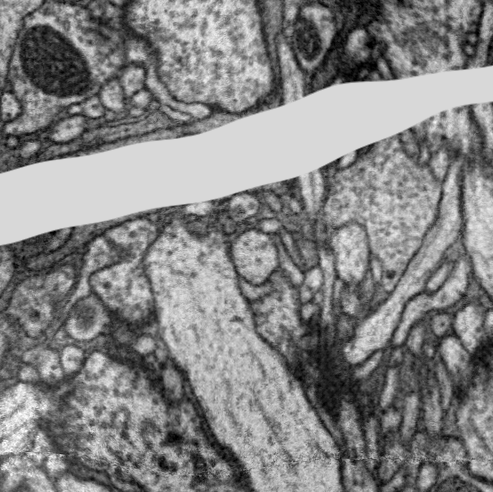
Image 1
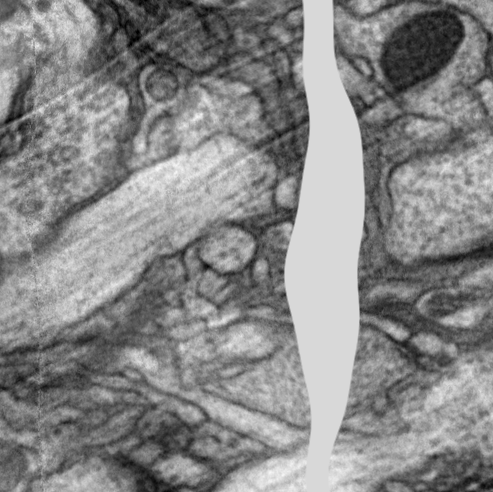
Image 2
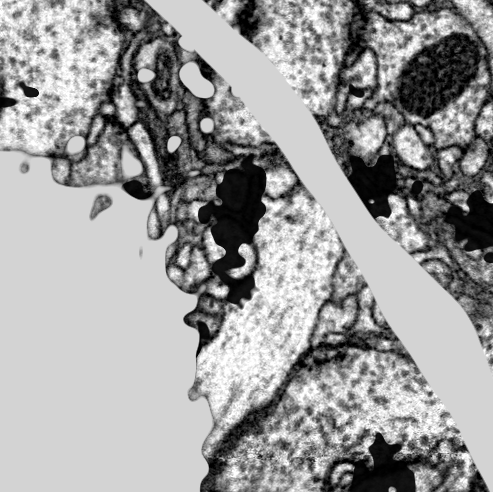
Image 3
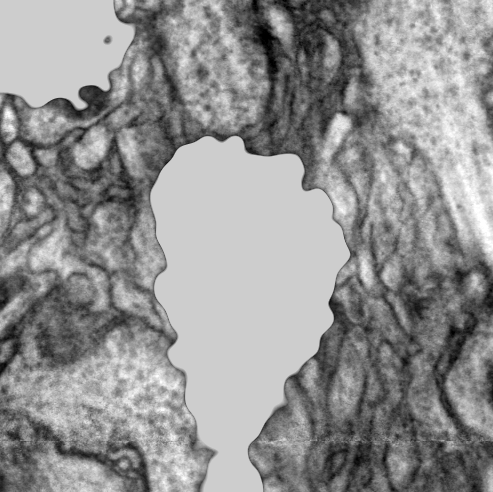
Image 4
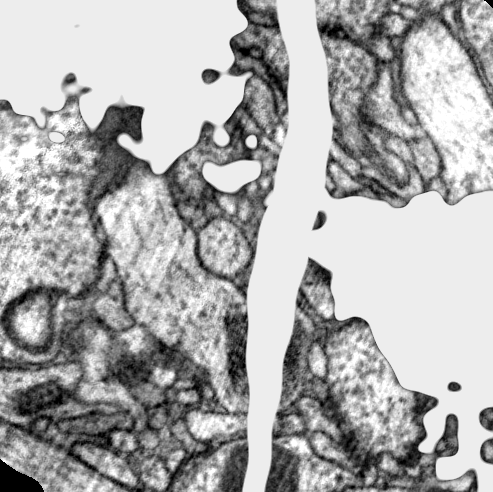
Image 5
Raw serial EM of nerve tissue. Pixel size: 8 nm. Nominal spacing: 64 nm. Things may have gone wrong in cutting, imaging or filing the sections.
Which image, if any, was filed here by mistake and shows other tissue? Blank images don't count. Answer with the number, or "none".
none

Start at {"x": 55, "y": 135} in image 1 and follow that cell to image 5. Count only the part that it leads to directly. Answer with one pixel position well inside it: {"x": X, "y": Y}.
{"x": 204, "y": 426}

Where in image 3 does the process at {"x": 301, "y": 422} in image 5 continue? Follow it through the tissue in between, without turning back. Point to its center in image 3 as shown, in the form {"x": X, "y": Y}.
{"x": 392, "y": 119}

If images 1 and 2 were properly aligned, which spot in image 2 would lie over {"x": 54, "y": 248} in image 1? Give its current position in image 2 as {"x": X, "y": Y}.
{"x": 235, "y": 46}

